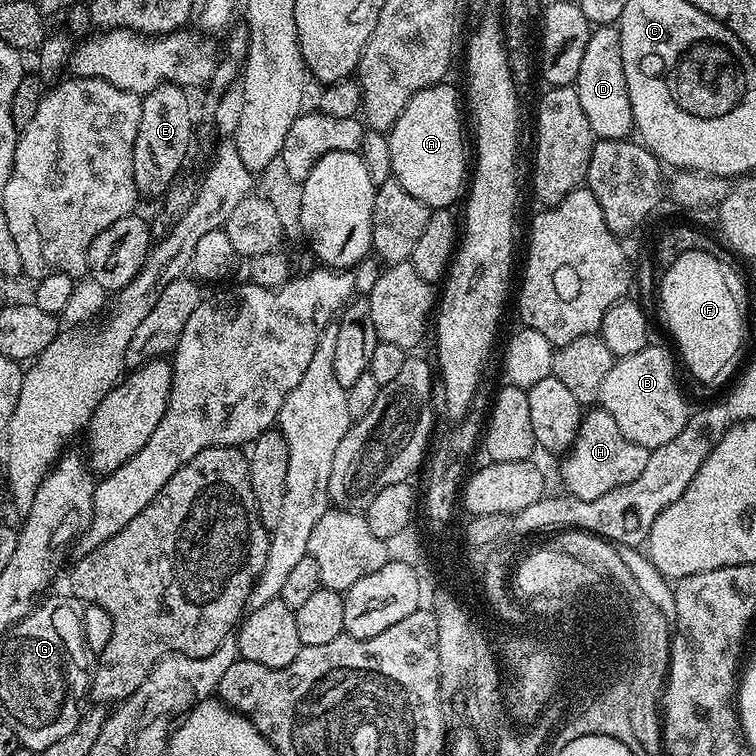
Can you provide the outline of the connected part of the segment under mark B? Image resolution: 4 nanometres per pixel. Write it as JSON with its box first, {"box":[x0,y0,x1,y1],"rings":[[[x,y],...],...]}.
{"box":[598,342,688,450],"rings":[[[650,342],[638,354],[621,356],[615,361],[610,374],[602,382],[598,396],[604,399],[603,407],[618,422],[622,434],[636,444],[649,450],[660,447],[672,439],[681,439],[684,436],[684,427],[688,424],[688,404],[676,385],[676,376],[672,373],[672,356],[656,342]]]}

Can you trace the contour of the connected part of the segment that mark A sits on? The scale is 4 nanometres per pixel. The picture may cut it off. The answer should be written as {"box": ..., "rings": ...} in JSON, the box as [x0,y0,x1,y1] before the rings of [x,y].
{"box":[388,82,466,210],"rings":[[[448,82],[418,90],[418,94],[414,94],[410,102],[406,102],[406,110],[402,110],[398,122],[388,136],[394,179],[406,186],[406,190],[410,190],[414,198],[418,198],[432,210],[455,205],[459,196],[461,199],[462,189],[466,184],[460,108],[462,112],[461,97],[460,100],[456,97],[455,90]]]}

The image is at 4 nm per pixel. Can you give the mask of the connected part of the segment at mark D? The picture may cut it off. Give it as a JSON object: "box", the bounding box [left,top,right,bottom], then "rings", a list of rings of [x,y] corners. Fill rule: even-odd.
{"box":[574,26,634,140],"rings":[[[616,26],[592,28],[586,42],[582,64],[578,66],[578,78],[574,85],[578,102],[590,121],[593,137],[602,140],[627,140],[634,132],[634,116],[630,106],[630,94],[626,86],[626,74],[622,66],[622,42],[620,29]]]}

